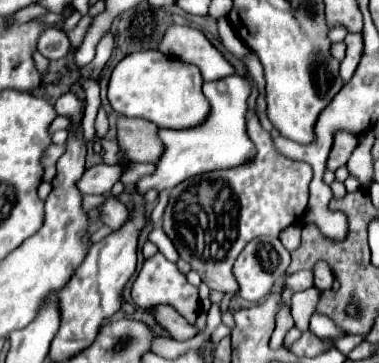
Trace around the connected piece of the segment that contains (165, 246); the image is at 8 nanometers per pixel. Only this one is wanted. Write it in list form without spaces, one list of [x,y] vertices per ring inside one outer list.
[[[153,229],[153,233],[149,235],[149,241],[153,241],[157,247],[159,247],[159,251],[169,259],[169,261],[177,261],[179,259],[179,253],[177,253],[177,249],[175,249],[175,245],[171,243],[171,239],[165,235],[165,231],[163,229]]]

